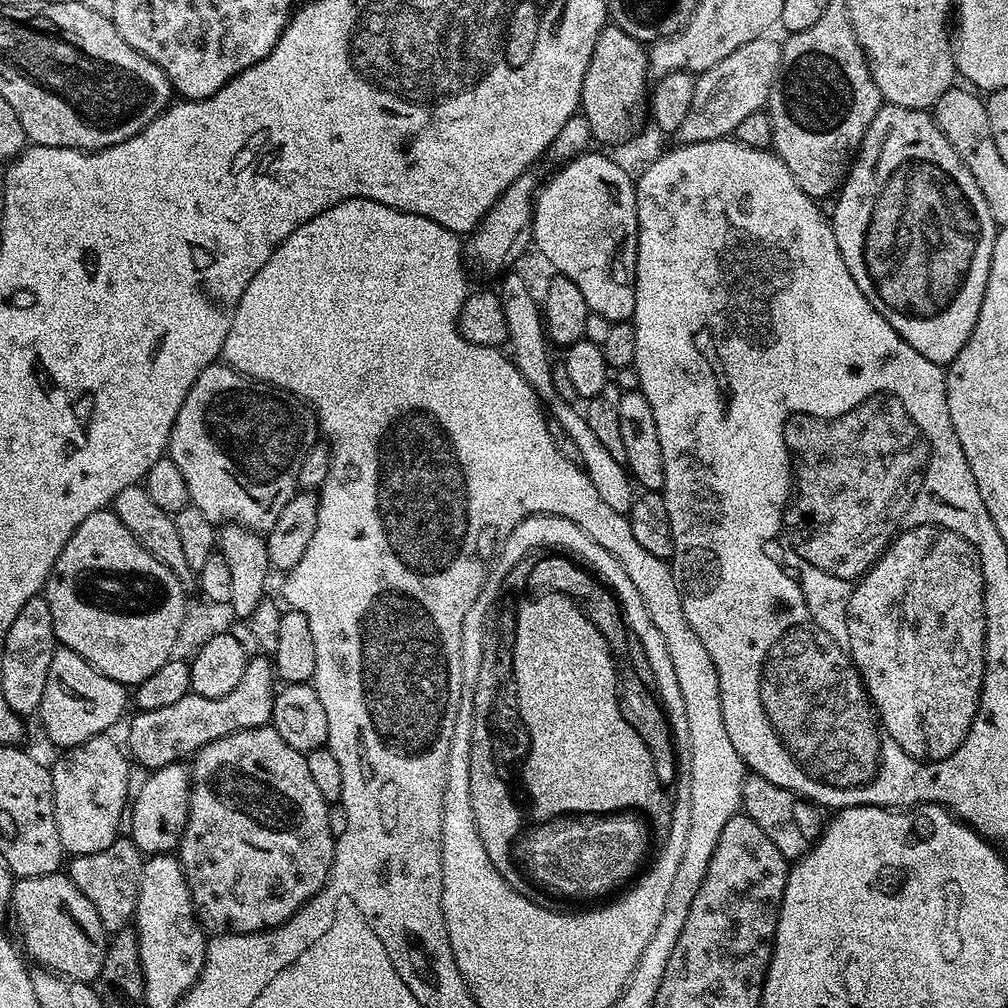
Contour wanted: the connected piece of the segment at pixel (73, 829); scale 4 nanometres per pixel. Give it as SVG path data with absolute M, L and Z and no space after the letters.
M95 736L75 744L60 754L56 765L51 765L58 838L69 857L98 854L98 850L106 850L121 835L119 818L130 804L127 794L130 760L125 749L121 745L120 749L110 737Z

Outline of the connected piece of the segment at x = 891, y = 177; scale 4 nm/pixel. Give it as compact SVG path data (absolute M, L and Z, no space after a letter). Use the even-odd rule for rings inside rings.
M889 103L880 107L878 114L874 114L874 122L870 122L862 138L852 167L848 169L848 174L838 189L837 210L830 217L830 223L836 235L838 250L842 250L842 262L846 262L850 278L858 282L858 290L866 294L870 306L874 306L874 310L878 310L878 314L882 314L882 318L886 318L886 322L894 326L896 333L906 342L910 342L910 346L914 346L918 354L922 354L922 358L930 358L930 362L941 366L947 366L954 358L958 358L962 346L966 346L978 322L978 310L982 310L998 225L990 214L990 206L986 206L986 198L982 198L982 190L978 190L978 182L974 182L974 174L966 170L966 162L958 158L958 150L950 146L946 134L942 134L942 130L936 125L936 117L931 111L903 108Z

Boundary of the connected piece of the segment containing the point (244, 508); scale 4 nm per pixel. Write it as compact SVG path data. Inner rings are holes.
M217 362L206 370L202 370L202 374L198 374L194 386L190 386L190 394L186 394L186 402L182 402L182 406L178 410L178 418L174 418L166 455L174 462L174 466L178 466L178 470L182 470L182 478L186 478L186 490L191 507L202 510L202 514L206 514L209 522L223 526L235 521L237 524L243 524L245 528L252 529L253 532L266 534L274 526L274 522L278 522L278 514L282 514L286 502L290 502L290 498L298 491L296 483L298 482L298 472L302 470L302 458L304 457L300 444L306 443L305 445L307 445L309 443L308 436L317 435L317 432L318 421L315 415L307 407L302 406L301 400L294 394L258 380L252 380L248 376L243 376L241 372L235 372L227 364Z

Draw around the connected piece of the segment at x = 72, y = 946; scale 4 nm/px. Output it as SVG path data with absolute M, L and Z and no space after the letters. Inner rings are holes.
M63 871L17 879L12 886L10 912L13 917L16 915L19 943L22 948L24 943L23 951L29 961L37 960L41 969L70 980L99 981L110 936L104 931L102 918L98 918L98 910L94 910L90 898Z

